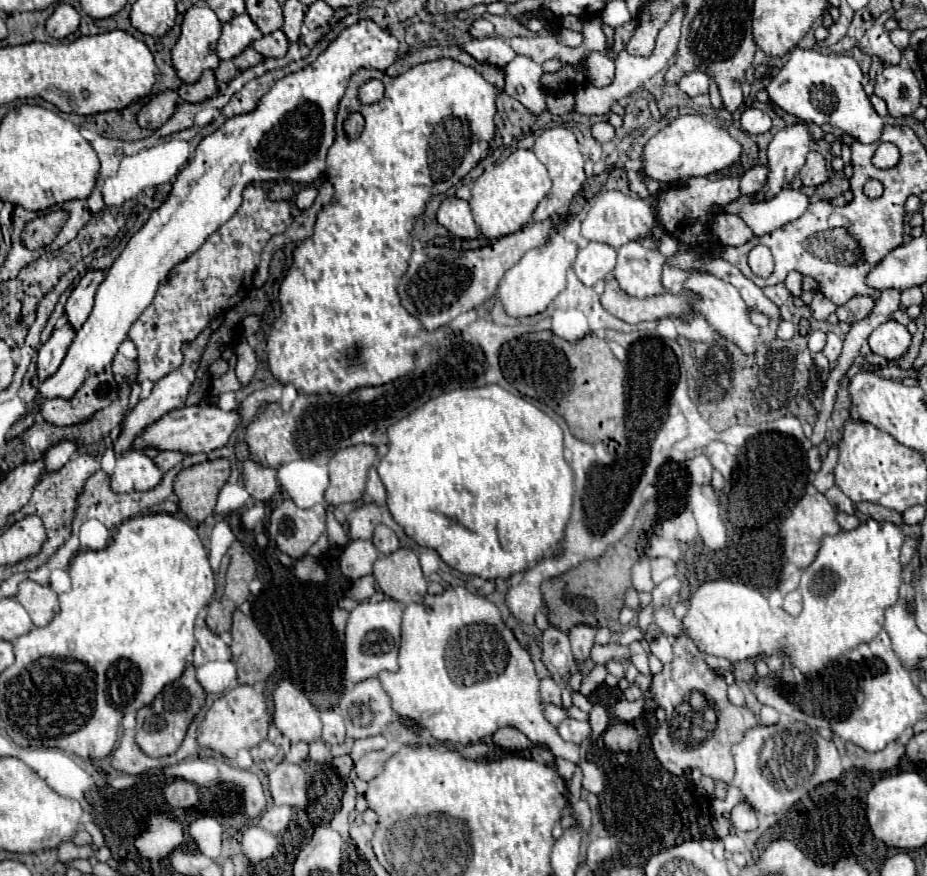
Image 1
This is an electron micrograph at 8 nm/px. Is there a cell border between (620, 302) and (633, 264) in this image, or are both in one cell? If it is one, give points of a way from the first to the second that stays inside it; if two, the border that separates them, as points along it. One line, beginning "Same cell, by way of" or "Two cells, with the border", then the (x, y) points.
Two cells, with the border (615, 279), (624, 292), (639, 299), (654, 297), (655, 295), (670, 293), (671, 291)

